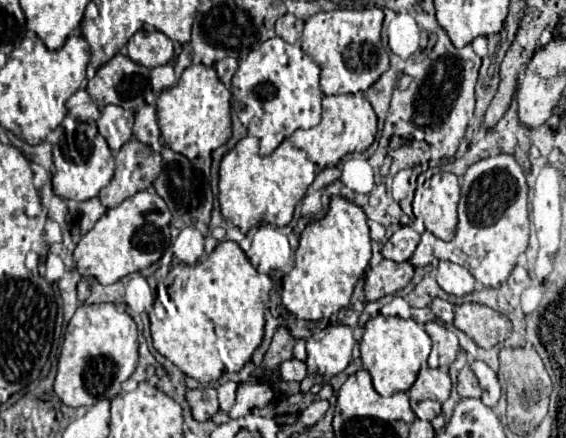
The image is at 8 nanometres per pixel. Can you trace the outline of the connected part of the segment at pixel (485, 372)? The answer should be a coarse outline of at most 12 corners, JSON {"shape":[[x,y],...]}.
{"shape":[[482,360],[470,362],[480,380],[482,402],[496,406],[500,384],[496,372]]}

